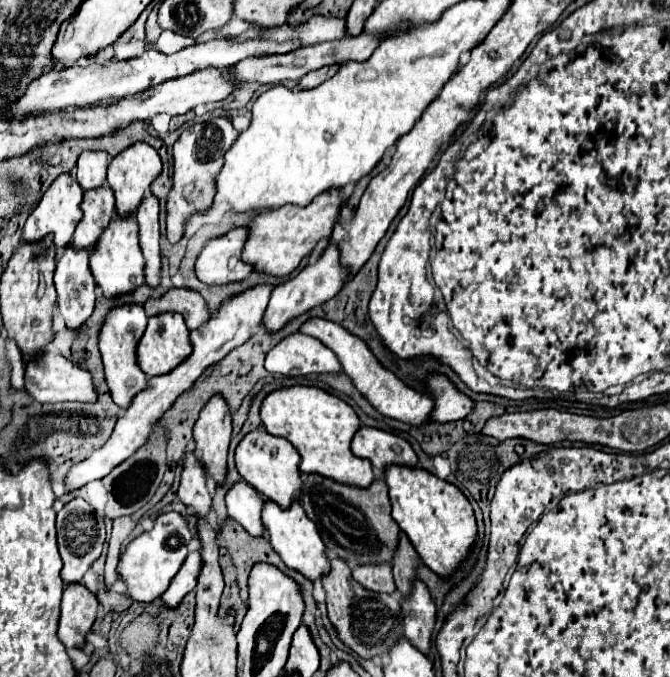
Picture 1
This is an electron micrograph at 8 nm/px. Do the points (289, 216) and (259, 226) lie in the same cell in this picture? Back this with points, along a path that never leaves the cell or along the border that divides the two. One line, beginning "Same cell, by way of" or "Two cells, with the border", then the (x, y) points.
Same cell, by way of (274, 224)

